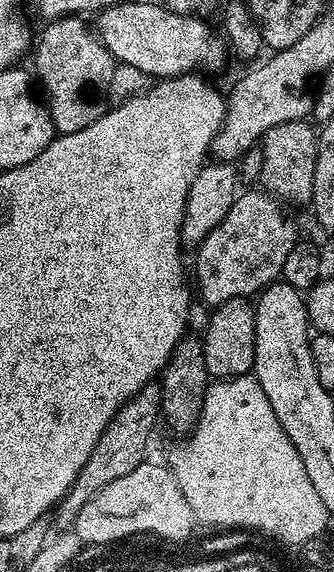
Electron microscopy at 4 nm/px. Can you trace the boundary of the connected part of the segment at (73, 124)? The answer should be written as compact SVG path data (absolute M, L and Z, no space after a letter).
M64 16L57 20L52 20L50 23L46 25L47 29L44 30L43 33L38 33L37 43L33 48L33 56L35 52L35 72L34 75L37 77L37 84L43 87L42 95L45 97L45 107L48 112L51 114L51 121L53 122L53 126L55 127L56 133L62 134L64 132L76 132L77 130L85 130L85 126L89 126L93 122L97 122L103 117L103 113L108 111L109 108L109 96L108 92L111 86L111 79L113 78L113 70L117 66L117 61L114 56L109 54L109 50L104 46L104 44L99 40L96 29L94 27L91 28L86 24L86 19L80 18L79 16Z

